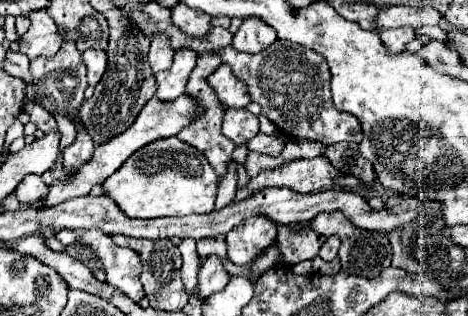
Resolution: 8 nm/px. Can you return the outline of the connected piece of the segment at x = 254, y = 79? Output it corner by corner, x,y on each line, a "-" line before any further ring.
277,39
263,53
239,53
233,45
227,45
217,53
221,61
231,67
233,75
247,85
251,99
261,105
261,113
271,119
287,137
317,141
323,145
341,141
361,143
363,133
357,117
341,113
333,107
329,91
329,67
313,49

